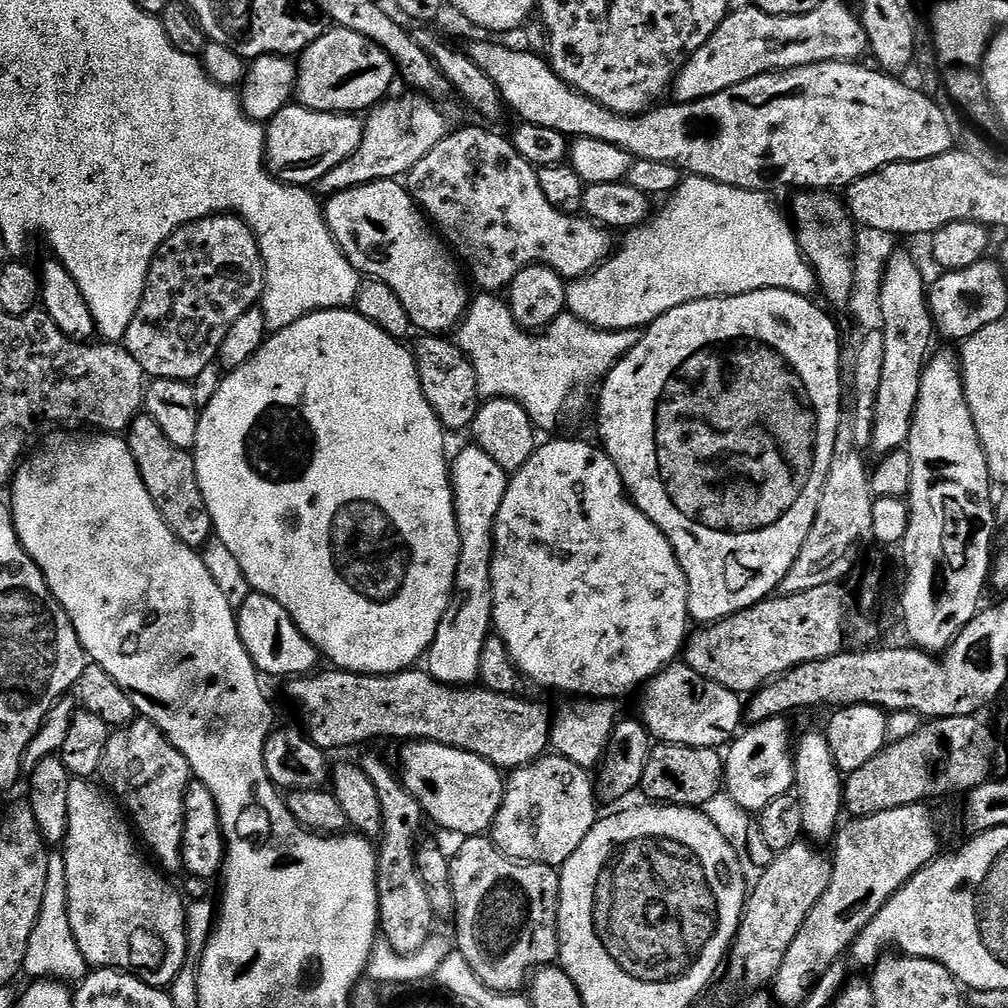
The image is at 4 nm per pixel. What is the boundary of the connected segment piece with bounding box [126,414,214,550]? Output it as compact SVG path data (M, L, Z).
M146 414L133 418L126 439L130 454L134 454L134 462L138 462L142 482L146 490L150 490L150 498L154 498L154 506L158 506L164 522L187 548L203 549L213 539L214 529L210 510L206 510L206 502L198 486L195 455L189 449L174 446L174 442L162 434L162 426Z

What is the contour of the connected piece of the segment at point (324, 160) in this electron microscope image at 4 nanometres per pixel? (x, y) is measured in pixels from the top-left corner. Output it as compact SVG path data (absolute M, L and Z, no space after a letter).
M290 103L274 118L267 121L264 133L266 145L266 163L268 171L283 184L294 184L297 186L312 186L322 179L328 171L350 158L364 136L364 120L356 114L345 114L343 112L315 112L309 108L304 108L301 104Z

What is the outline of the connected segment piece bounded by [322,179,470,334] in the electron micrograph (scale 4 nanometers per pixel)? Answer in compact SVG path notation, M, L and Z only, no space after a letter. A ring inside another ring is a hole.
M395 179L378 180L329 195L326 202L328 205L325 203L322 211L332 237L336 239L336 245L344 251L345 258L356 267L357 272L386 282L386 286L398 294L398 302L406 306L406 314L413 329L421 328L419 331L424 334L448 334L463 321L470 295L464 289L464 280L460 277L461 265L449 245L434 231L433 225L403 183Z

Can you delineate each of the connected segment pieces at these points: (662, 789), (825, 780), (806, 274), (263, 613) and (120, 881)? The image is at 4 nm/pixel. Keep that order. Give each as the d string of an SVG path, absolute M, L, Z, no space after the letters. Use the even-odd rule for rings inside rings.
M657 743L648 755L640 788L649 801L703 809L725 787L724 762L725 757L715 748Z
M823 731L808 732L797 739L794 744L794 763L796 766L796 783L794 794L802 806L802 826L804 836L811 841L828 840L835 837L841 827L840 812L844 806L844 780L839 766L834 762L834 754L828 745L828 737Z
M685 175L656 221L653 219L625 235L628 237L621 244L619 241L618 247L603 264L567 285L567 311L591 328L626 332L643 330L662 314L692 300L737 296L763 288L777 288L811 297L812 291L815 293L818 288L816 271L808 265L801 252L793 225L780 217L779 210L768 201L768 196L767 191L755 192L708 180L704 176Z
M253 591L236 612L236 625L242 638L242 646L246 646L250 658L261 673L295 678L311 673L317 667L316 648L304 637L302 630L298 630L288 611L278 602L274 602L274 598Z
M88 778L70 779L68 833L62 845L68 882L68 917L78 950L93 969L127 970L138 974L150 986L167 989L188 963L186 900L172 889L168 881L171 879L142 851L121 805L99 783L92 783L96 782Z

